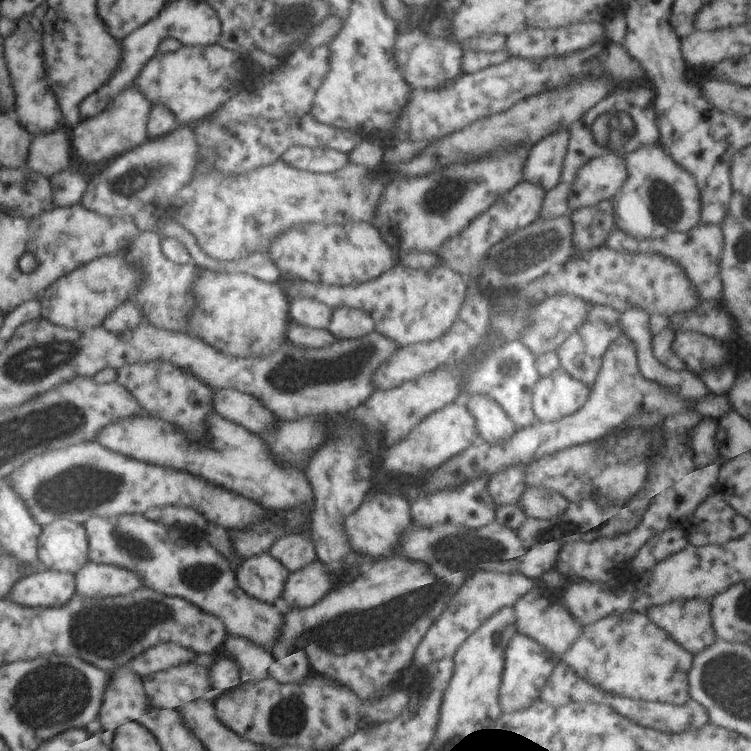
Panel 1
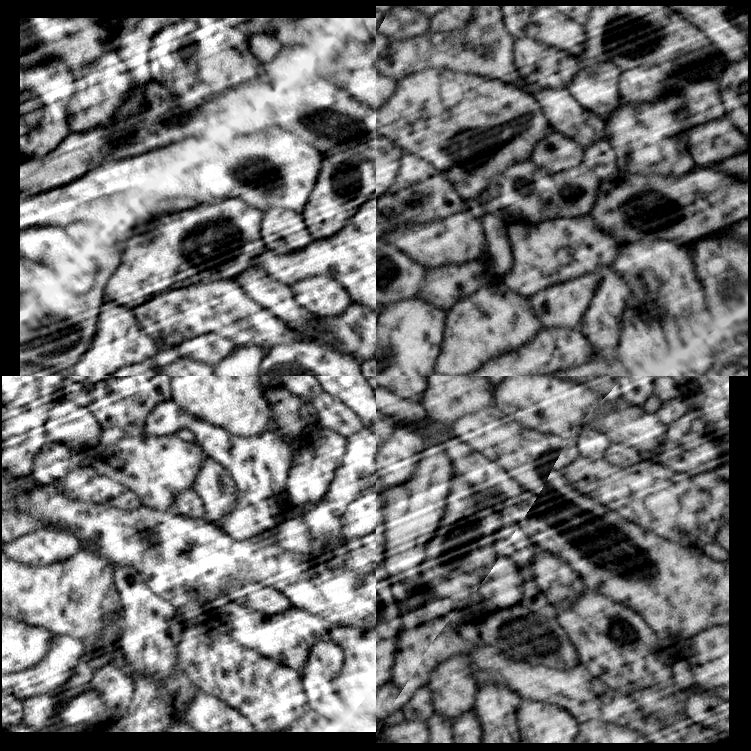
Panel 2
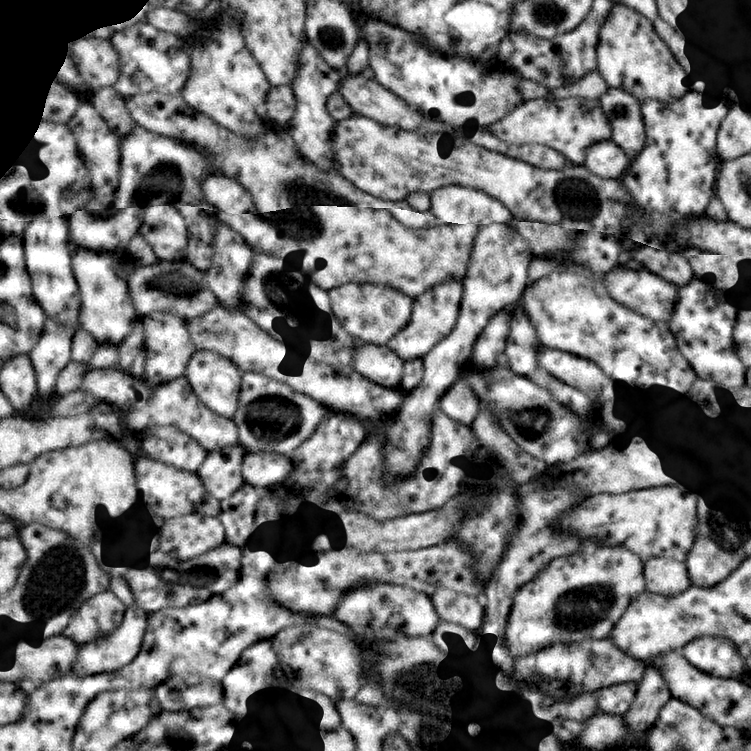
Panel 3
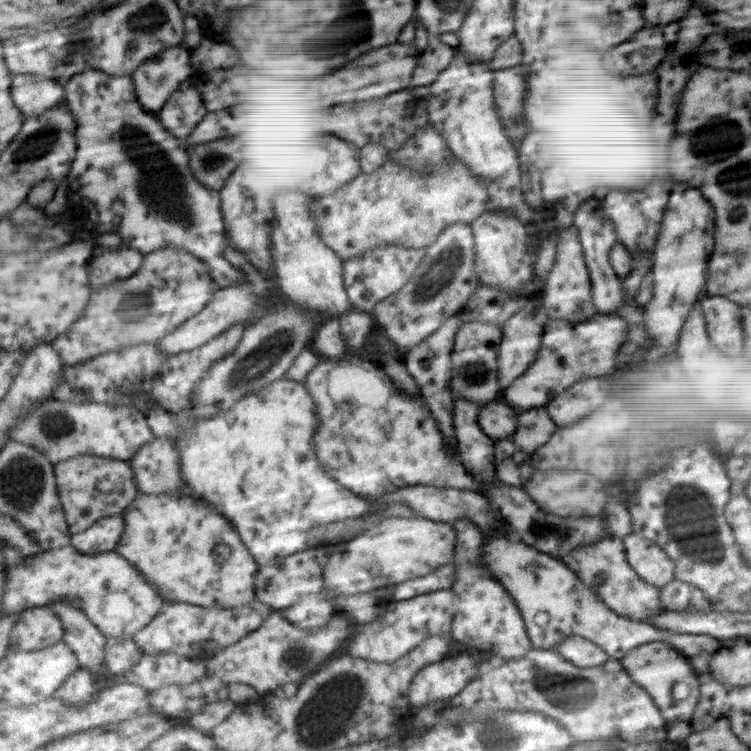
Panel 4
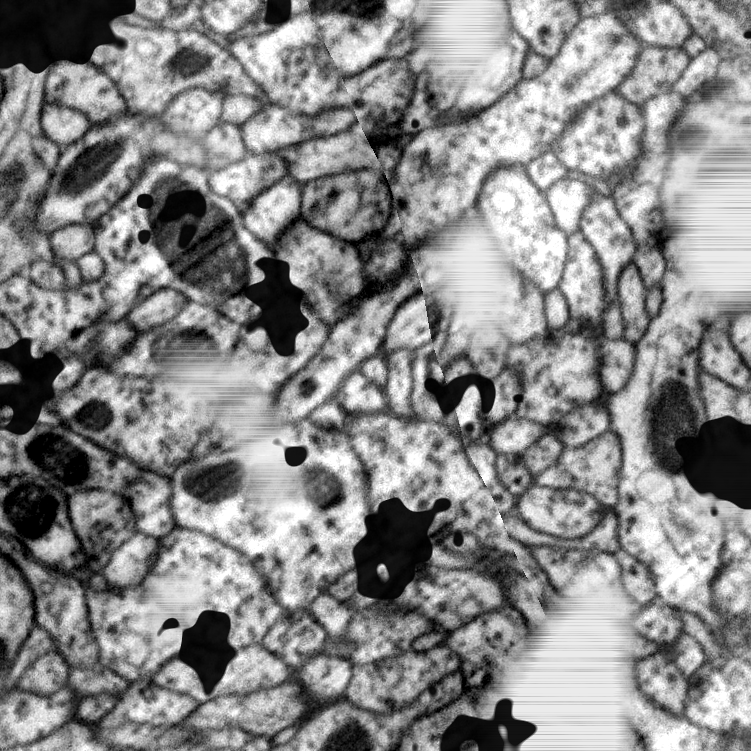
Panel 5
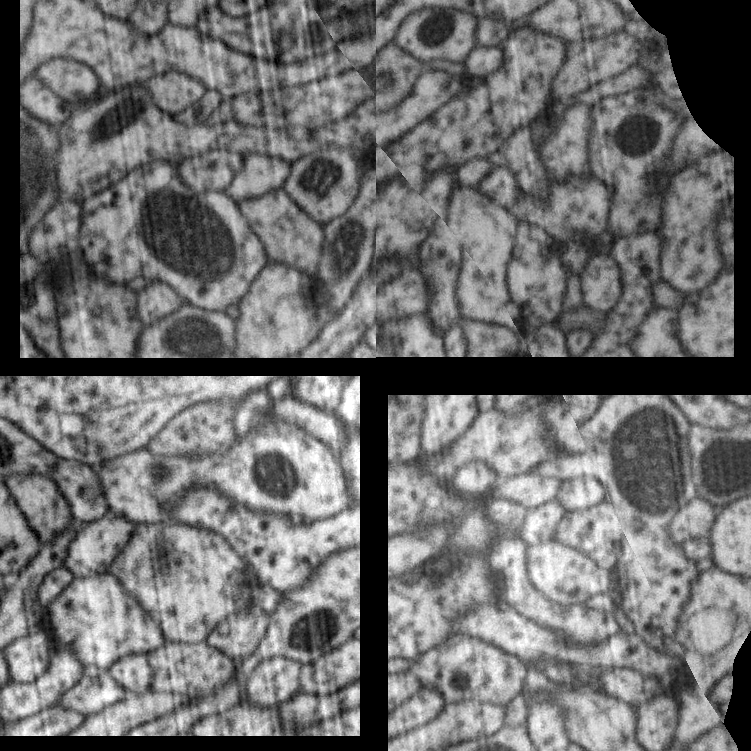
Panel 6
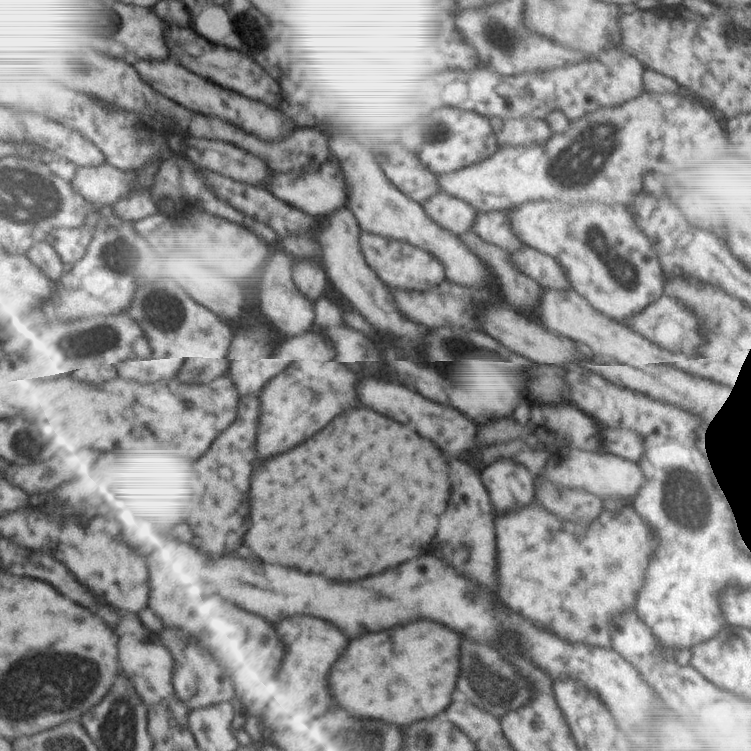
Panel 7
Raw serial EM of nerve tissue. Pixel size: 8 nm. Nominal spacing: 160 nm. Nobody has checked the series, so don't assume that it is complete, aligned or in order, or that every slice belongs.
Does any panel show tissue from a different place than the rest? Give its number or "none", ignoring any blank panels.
7

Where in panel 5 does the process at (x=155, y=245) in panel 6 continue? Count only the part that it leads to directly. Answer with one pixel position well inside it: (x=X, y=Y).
(x=172, y=232)

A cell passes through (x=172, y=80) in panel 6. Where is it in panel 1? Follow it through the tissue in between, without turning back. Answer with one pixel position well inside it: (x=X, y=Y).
(x=122, y=127)

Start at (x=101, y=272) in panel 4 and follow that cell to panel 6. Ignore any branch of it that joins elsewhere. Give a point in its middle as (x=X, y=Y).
(x=157, y=301)

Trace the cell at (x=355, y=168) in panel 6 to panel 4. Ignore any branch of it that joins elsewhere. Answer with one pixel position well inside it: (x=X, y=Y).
(x=320, y=165)

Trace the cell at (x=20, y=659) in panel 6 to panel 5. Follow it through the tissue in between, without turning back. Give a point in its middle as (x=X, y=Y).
(x=100, y=681)

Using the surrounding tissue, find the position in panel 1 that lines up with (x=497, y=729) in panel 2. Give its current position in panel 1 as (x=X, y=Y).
(x=585, y=335)

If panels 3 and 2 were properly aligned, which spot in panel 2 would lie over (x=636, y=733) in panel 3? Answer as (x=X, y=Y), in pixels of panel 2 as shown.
(x=253, y=375)

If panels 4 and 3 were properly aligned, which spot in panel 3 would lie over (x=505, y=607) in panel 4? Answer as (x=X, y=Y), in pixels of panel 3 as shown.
(x=249, y=650)

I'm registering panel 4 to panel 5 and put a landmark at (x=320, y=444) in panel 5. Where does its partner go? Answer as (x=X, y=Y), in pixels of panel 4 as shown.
(x=297, y=395)

